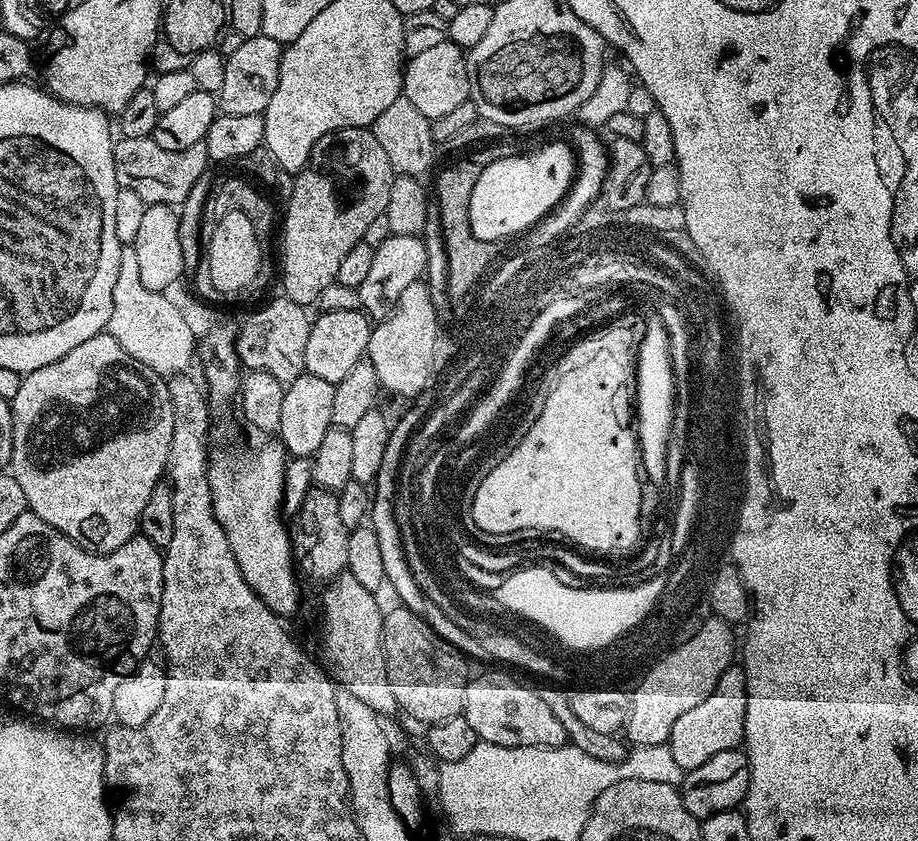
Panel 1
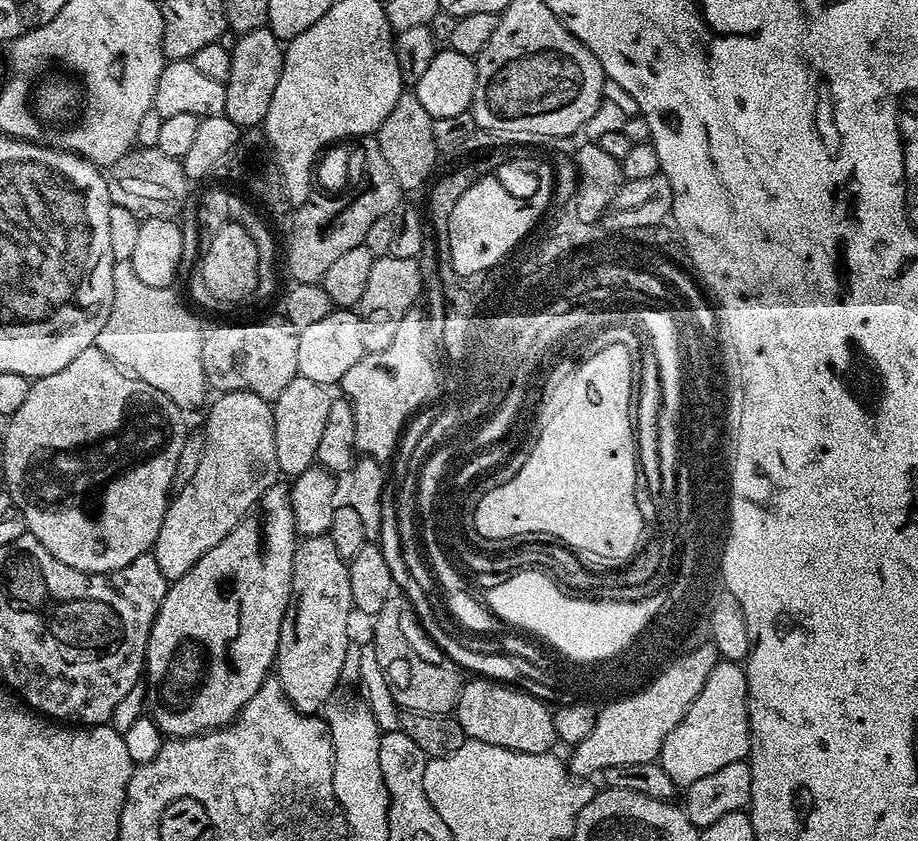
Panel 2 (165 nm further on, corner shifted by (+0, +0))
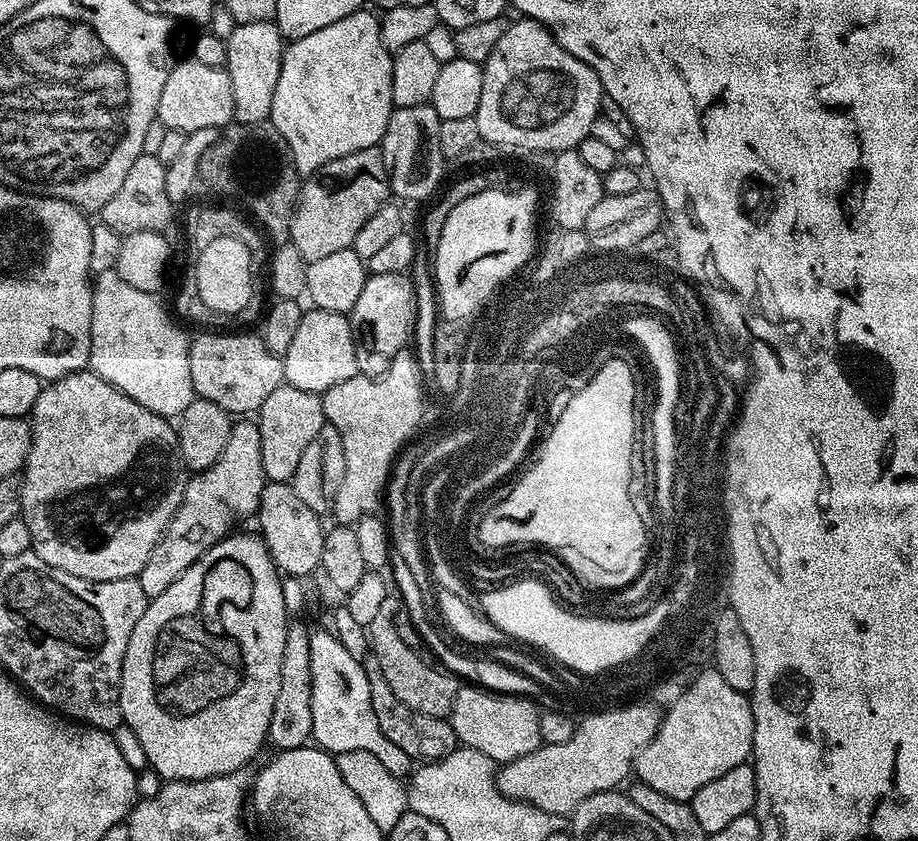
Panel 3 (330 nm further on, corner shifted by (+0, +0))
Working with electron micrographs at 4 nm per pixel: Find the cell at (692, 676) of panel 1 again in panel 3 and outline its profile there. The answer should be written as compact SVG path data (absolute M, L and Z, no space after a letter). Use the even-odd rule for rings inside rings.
M654 705L602 714L596 720L588 720L585 728L577 725L570 742L558 746L541 743L530 754L503 765L496 773L496 785L506 798L533 804L557 818L567 817L586 798L621 787L620 783L633 771L636 755L660 729L661 719L661 709Z

